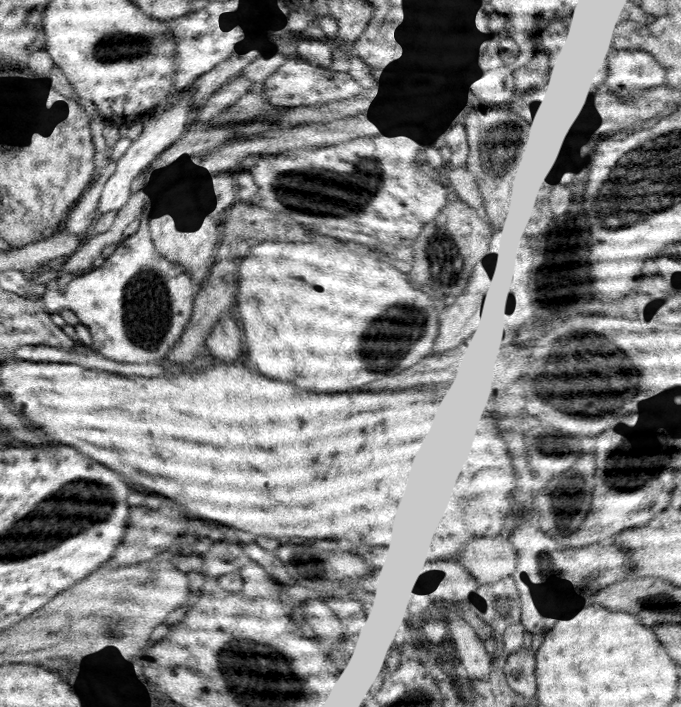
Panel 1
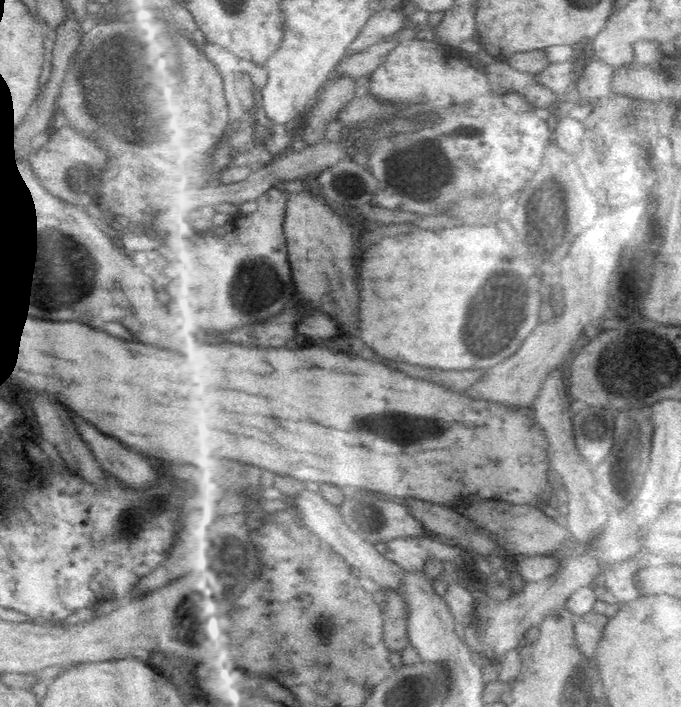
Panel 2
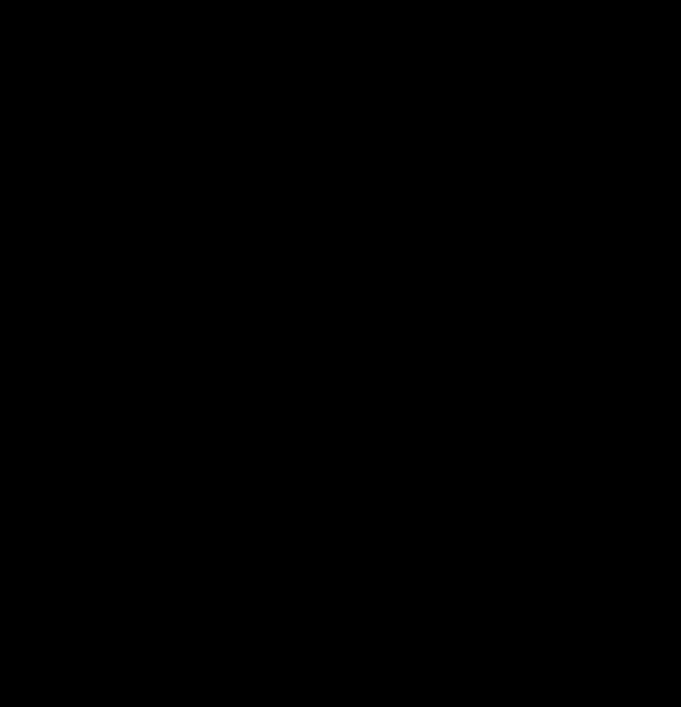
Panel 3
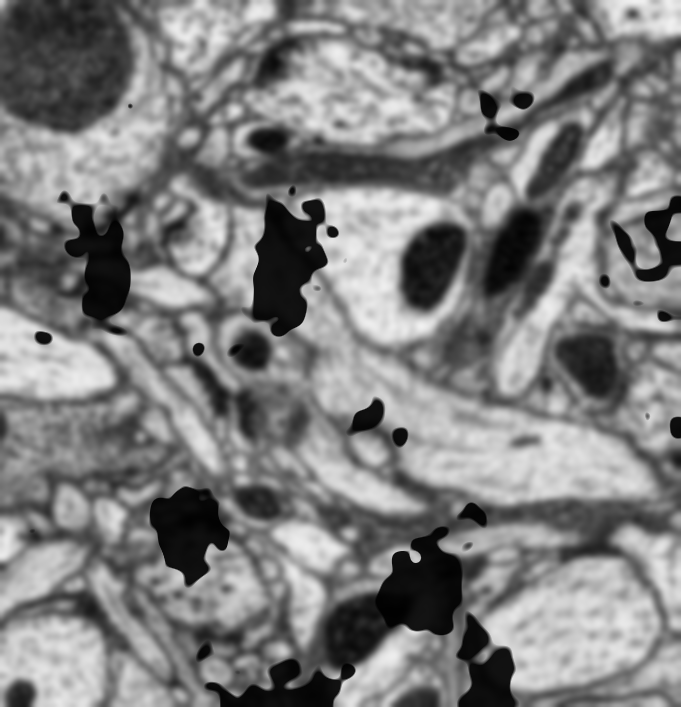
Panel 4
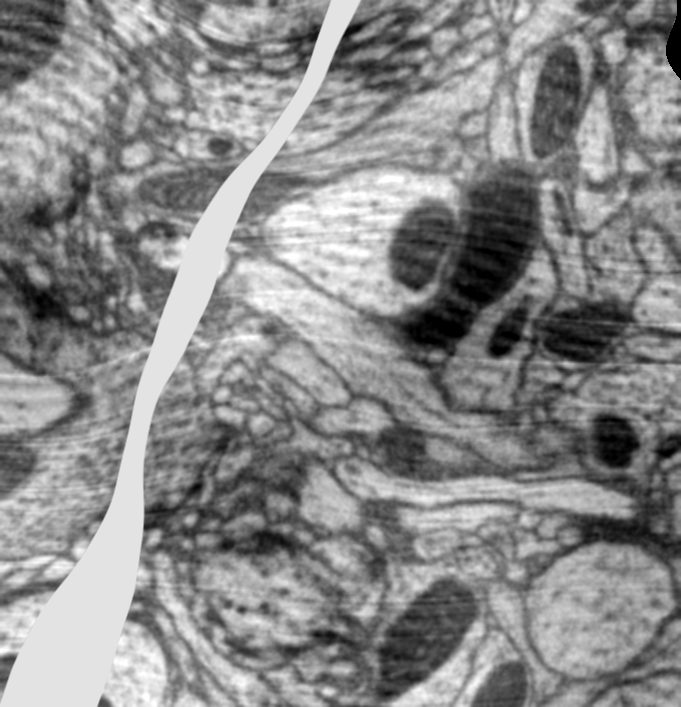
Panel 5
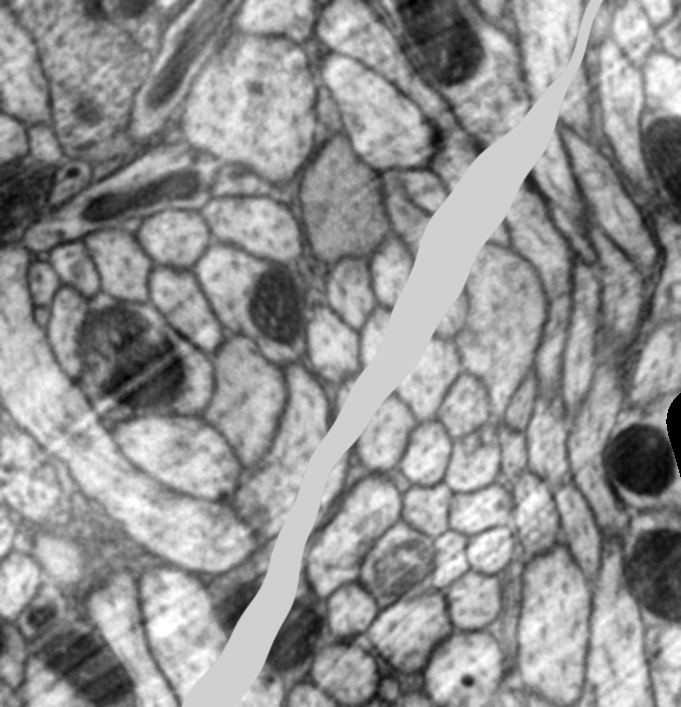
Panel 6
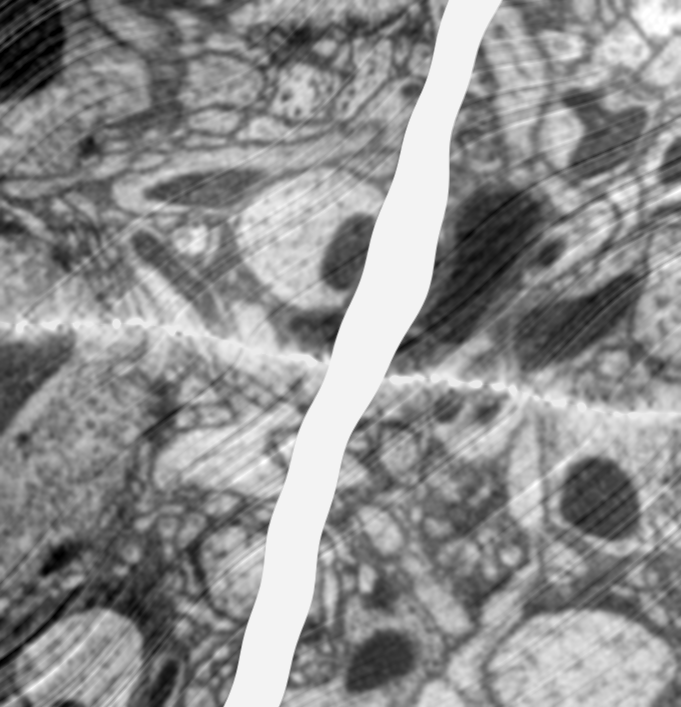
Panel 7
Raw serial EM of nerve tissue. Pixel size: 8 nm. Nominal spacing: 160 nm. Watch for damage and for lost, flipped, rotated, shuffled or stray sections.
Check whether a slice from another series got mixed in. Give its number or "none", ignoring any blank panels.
6

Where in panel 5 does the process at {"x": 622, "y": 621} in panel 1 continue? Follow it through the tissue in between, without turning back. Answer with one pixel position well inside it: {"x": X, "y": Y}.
{"x": 592, "y": 611}

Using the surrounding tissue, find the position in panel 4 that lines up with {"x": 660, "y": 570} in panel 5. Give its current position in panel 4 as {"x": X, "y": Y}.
{"x": 630, "y": 594}

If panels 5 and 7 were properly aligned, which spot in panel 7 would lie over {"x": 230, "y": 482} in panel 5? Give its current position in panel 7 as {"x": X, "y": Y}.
{"x": 186, "y": 463}

